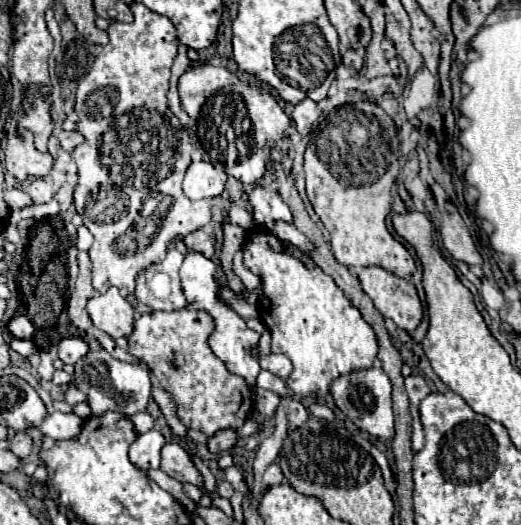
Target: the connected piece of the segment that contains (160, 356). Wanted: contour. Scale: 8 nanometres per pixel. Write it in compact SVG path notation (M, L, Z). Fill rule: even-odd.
M183 308L173 312L147 312L135 322L139 322L139 330L133 330L129 336L129 354L151 366L159 384L173 394L177 416L183 426L207 436L213 436L219 430L239 430L253 410L253 392L249 390L249 384L241 376L231 374L207 346L207 338L213 332L211 316L201 310Z

